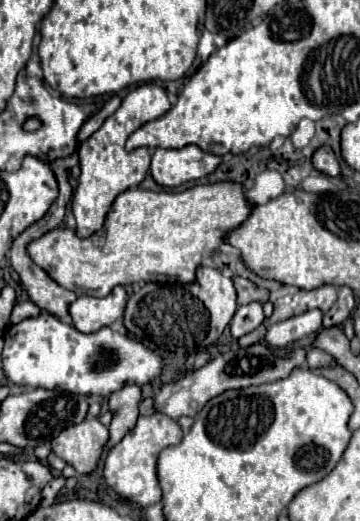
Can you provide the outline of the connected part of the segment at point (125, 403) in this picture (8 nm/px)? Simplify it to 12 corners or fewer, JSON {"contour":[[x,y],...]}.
{"contour":[[124,386],[110,394],[116,446],[136,426],[140,386]]}

